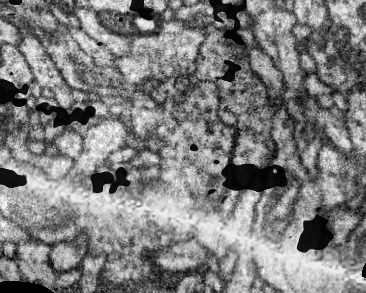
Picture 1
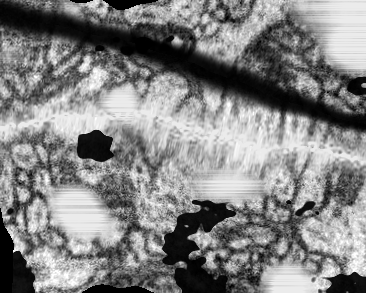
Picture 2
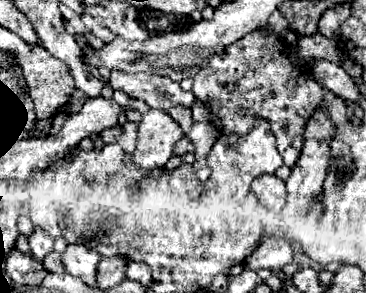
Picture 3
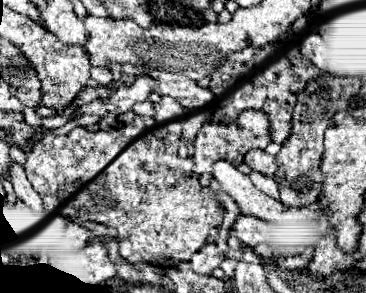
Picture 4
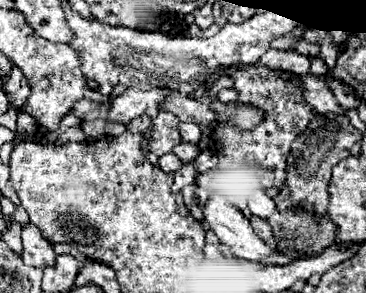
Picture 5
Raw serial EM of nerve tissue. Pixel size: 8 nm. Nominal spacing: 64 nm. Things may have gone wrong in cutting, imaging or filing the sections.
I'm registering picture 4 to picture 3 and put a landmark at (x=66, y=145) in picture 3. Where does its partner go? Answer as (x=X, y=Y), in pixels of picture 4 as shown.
(x=71, y=131)

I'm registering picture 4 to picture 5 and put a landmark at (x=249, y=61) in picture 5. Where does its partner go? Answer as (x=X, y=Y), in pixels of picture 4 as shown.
(x=260, y=47)

